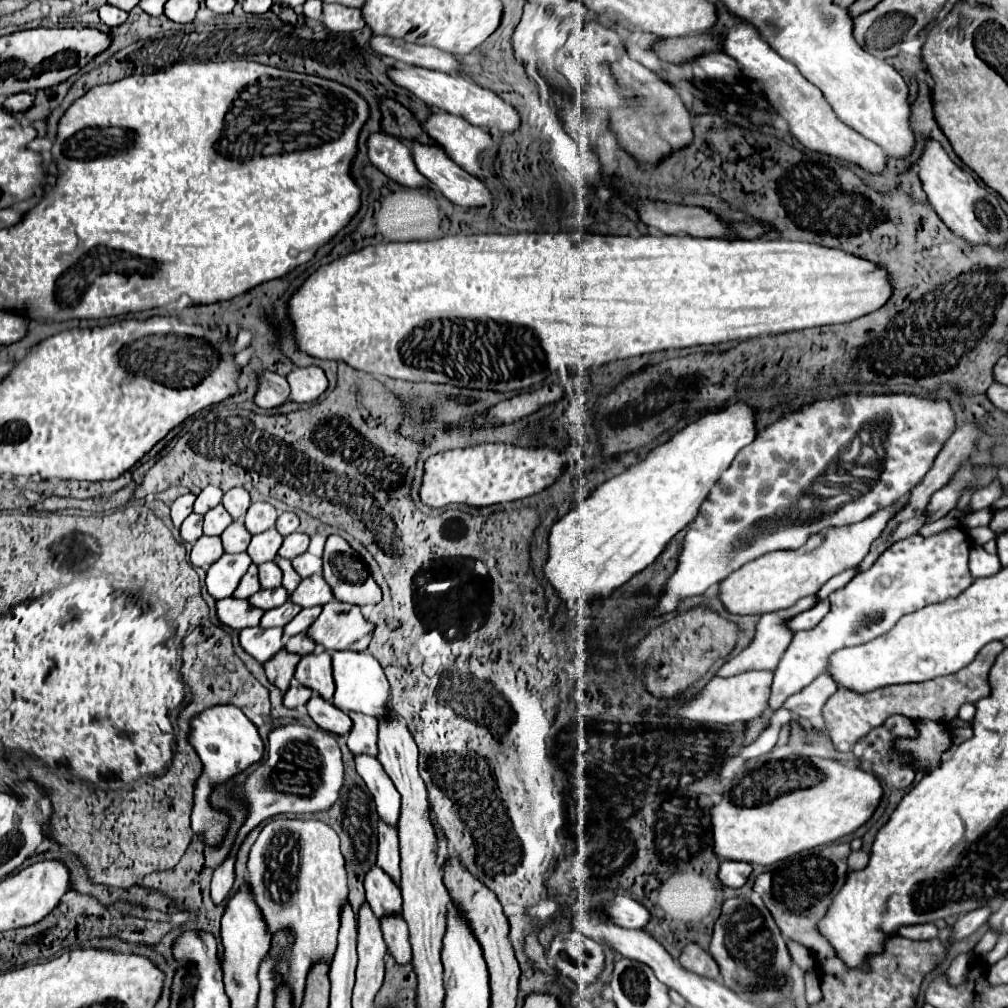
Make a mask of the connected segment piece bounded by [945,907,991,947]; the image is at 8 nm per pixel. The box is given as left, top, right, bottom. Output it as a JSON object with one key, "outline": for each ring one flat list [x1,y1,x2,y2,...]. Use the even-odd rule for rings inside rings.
{"outline":[[983,907,983,909,975,909,975,911,971,911,971,913,961,915,961,917,957,919,953,931,951,931,951,939,949,939,949,943,945,943,945,945,949,947,951,943,955,943,955,941,959,941,959,939,969,937,973,931,977,931,977,929,989,919,989,915,991,915,991,909,987,909,987,907]]}

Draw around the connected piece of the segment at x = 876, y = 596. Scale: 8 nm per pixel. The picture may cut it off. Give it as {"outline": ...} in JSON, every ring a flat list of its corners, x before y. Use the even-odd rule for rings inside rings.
{"outline":[[953,529,929,539,911,535,881,553,871,569,855,575,845,587,833,591,829,595,831,611,825,619,809,631,795,633,791,645,783,653,771,685,771,709,779,709,789,695,797,693,817,675,825,673,829,657,835,651,873,641,895,627,901,617,963,593,973,583,967,569,969,547,971,539,963,529]]}

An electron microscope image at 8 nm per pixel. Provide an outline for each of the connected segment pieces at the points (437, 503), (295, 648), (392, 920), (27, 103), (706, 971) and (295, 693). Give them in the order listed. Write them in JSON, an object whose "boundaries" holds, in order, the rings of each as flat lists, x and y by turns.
{"boundaries":[[[573,441,563,453,551,449,523,449,515,445,483,443,467,449,453,449,433,455,425,461,425,475,421,485,421,501,429,507,445,507,449,503,467,503,485,507,493,503,507,503,535,495,549,487,563,471,563,465,573,457,581,459,581,445]],[[299,633,299,635,293,635,293,637,287,641,285,649,291,651,291,653,297,653,297,655,307,655,307,653,311,653,311,651,315,649,315,643,313,643,307,635]],[[387,915,381,919,381,929,385,943,395,957,397,963,409,963,411,961,411,943,409,943,409,927,407,921,401,915]],[[17,93,17,95,11,95,5,101,5,109,13,111,13,113,23,113,23,111,31,109,33,103,35,103,35,95,33,93]],[[687,945,683,951,681,951,681,957,679,957,679,963,691,971,691,973,697,973,697,975,703,975,703,977,709,977,713,979,715,975,719,975,719,967,717,963,713,961,713,957,703,951,699,945]],[[295,679,291,681,291,687,283,693,283,705,285,707,297,707,297,705,305,705,307,697,311,695,311,691,303,685,299,685]]]}

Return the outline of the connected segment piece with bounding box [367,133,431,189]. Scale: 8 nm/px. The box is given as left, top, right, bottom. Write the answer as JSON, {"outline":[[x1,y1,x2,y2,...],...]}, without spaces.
{"outline":[[375,133,367,141,367,149,369,149,371,163,379,167,393,181,411,189,431,187,429,179,419,173,415,159,411,155,411,149,403,141,387,133]]}

